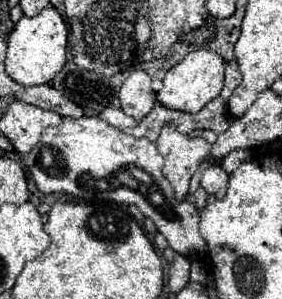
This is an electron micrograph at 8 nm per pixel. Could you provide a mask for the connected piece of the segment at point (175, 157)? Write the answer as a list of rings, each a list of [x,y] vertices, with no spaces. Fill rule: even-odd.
[[[164,125],[156,147],[166,161],[164,173],[176,189],[176,199],[186,201],[192,173],[200,163],[210,159],[212,145],[202,135],[182,135],[174,125]]]

